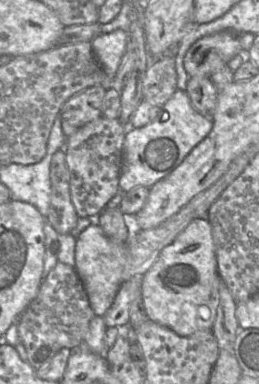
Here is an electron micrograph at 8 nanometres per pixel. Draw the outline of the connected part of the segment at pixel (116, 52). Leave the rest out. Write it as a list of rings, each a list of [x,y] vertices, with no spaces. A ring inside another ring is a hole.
[[[120,29],[109,33],[101,33],[90,43],[102,70],[108,76],[113,77],[126,50],[127,33]]]

